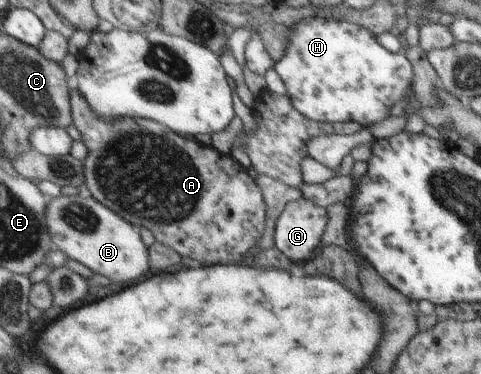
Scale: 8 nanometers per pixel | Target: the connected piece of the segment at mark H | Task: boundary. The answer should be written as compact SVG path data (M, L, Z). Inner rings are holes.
M308 16L292 27L287 28L289 29L289 34L285 41L285 50L281 58L274 63L274 68L286 86L286 95L292 100L292 105L309 120L319 121L320 123L356 122L362 128L368 128L368 126L372 126L373 124L380 124L382 121L386 121L390 117L388 114L390 113L390 107L394 103L404 104L403 100L411 93L411 86L413 85L412 64L402 51L393 53L385 49L378 42L376 34L372 33L369 29L354 22L340 21L337 18L327 19L318 16Z

